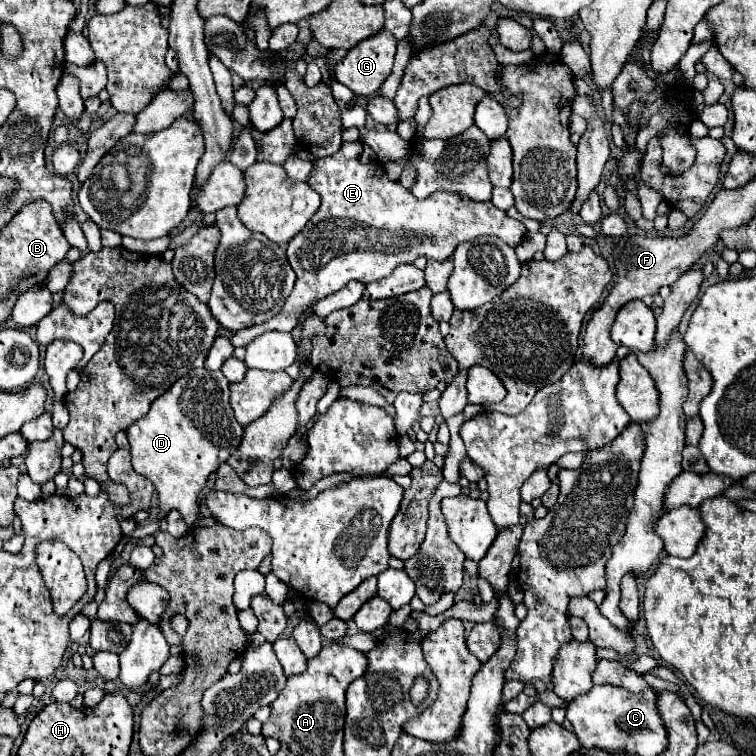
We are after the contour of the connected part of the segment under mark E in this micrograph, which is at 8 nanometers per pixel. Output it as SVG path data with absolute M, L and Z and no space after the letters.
M361 140L355 142L343 142L341 150L329 158L315 160L315 170L309 180L309 186L315 188L321 194L321 206L315 212L315 216L305 224L305 228L295 234L287 244L287 258L291 268L297 274L297 282L289 298L285 300L285 306L281 312L277 312L271 320L249 326L245 330L239 330L231 336L233 346L247 346L253 338L277 330L277 332L291 332L299 318L321 298L335 294L341 290L349 280L359 280L363 284L375 282L379 278L385 278L393 272L397 264L411 264L419 256L427 256L433 260L447 260L455 252L455 248L461 242L469 242L477 236L497 236L505 240L509 246L517 248L527 234L525 226L519 220L509 218L503 210L493 206L493 202L473 202L469 198L461 198L453 192L435 192L425 200L417 200L411 190L403 188L399 182L393 182L387 178L385 166L379 160L361 162Z

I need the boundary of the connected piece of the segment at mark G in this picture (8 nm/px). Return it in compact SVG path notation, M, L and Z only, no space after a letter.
M381 30L379 34L375 34L375 36L371 36L371 38L363 40L363 42L359 42L337 64L337 68L335 68L337 82L343 84L343 86L347 86L357 98L373 98L373 96L377 96L381 84L387 80L387 76L393 70L395 48L397 48L397 40L393 38L393 34L389 30Z

